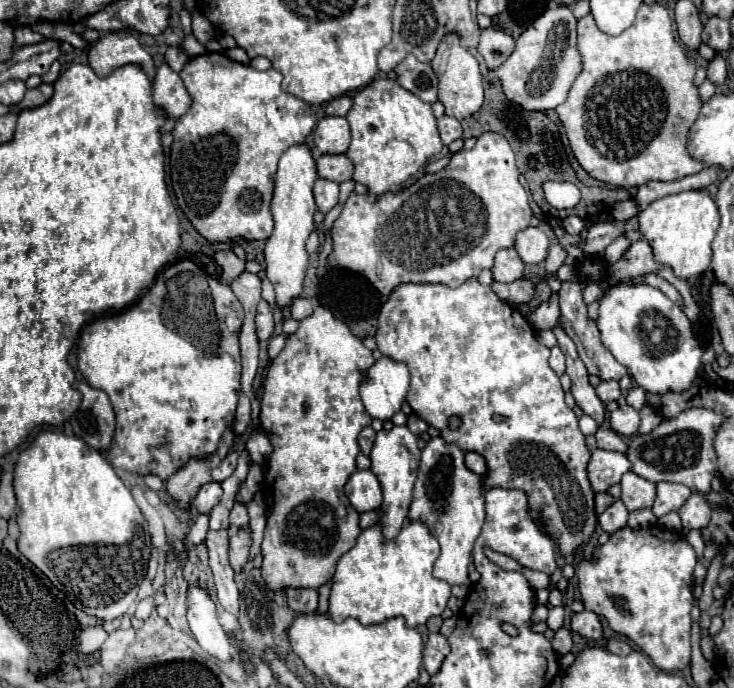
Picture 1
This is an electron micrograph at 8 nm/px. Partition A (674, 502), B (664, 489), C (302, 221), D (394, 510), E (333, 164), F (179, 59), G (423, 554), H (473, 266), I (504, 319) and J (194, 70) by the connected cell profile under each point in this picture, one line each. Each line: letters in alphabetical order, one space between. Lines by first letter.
A B
C
D
E
F
G
H
I
J

